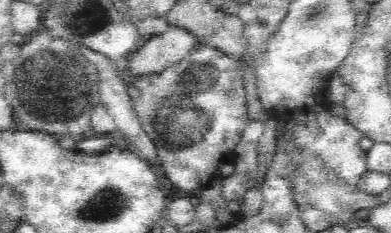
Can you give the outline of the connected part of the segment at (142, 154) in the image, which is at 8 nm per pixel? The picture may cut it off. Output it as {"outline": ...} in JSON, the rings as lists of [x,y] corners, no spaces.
{"outline":[[[79,43],[77,47],[79,47],[77,51],[81,51],[83,57],[87,57],[89,63],[95,65],[95,69],[97,69],[97,73],[99,73],[98,92],[100,96],[100,105],[103,105],[105,109],[107,109],[107,112],[112,116],[117,131],[123,133],[123,137],[125,137],[125,141],[127,141],[127,149],[132,151],[135,155],[138,155],[141,159],[146,159],[156,174],[165,176],[165,170],[163,170],[163,166],[161,166],[161,162],[159,162],[157,148],[155,148],[153,140],[151,140],[151,138],[145,134],[145,131],[143,131],[141,121],[139,121],[139,117],[133,110],[131,97],[128,95],[127,85],[125,85],[123,79],[117,75],[115,67],[109,63],[110,58],[87,48],[85,44],[81,45],[81,43]]]}

